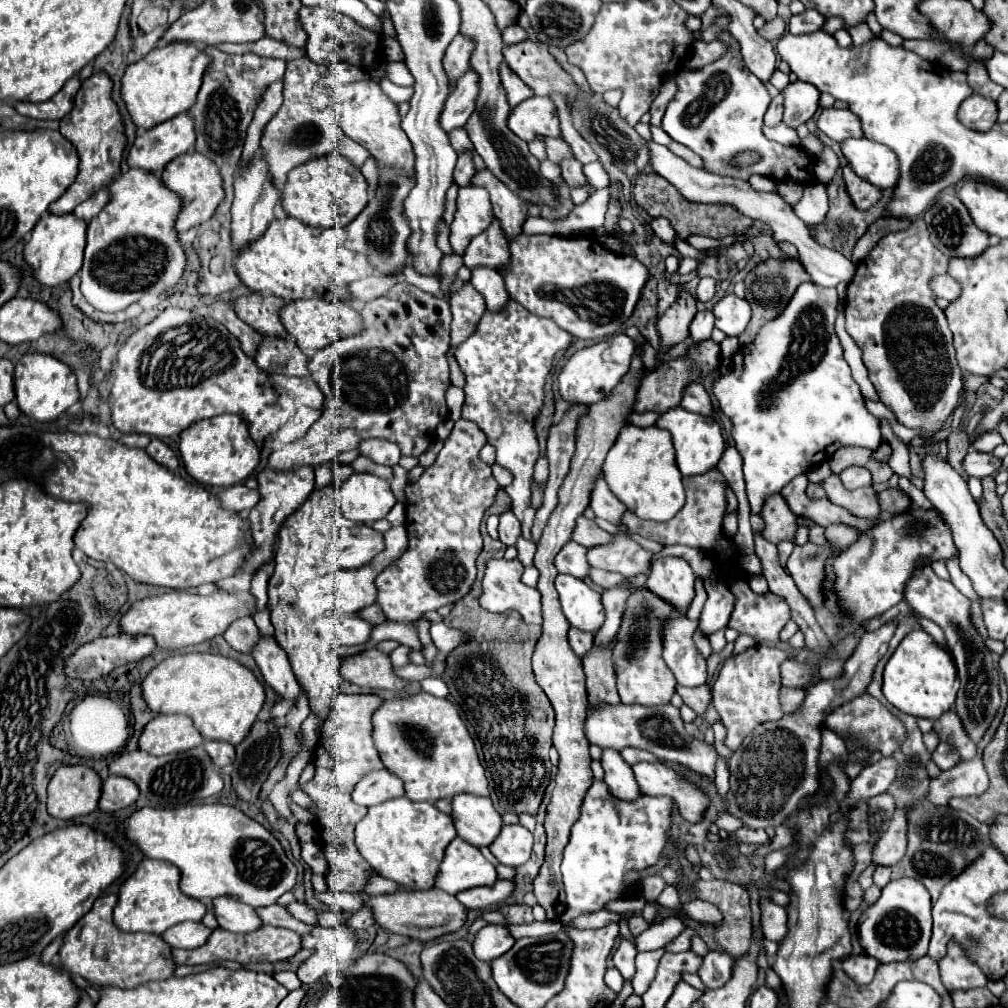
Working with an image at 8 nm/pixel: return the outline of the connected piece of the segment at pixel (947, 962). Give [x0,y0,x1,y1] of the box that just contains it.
[939,941,987,991]

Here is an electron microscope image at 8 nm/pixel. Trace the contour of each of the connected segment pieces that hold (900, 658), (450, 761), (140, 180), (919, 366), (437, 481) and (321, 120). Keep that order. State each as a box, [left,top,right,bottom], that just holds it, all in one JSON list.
[[883,631,957,719],[373,691,489,801],[81,169,185,311],[845,219,963,437],[377,419,499,621],[261,57,367,187]]

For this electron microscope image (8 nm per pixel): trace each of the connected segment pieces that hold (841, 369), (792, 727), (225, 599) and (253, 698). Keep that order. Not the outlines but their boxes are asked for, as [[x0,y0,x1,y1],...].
[[713,285,881,514],[727,623,895,829],[119,589,253,651],[143,653,265,745]]

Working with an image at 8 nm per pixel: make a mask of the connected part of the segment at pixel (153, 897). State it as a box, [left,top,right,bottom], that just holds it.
[113,859,207,935]

